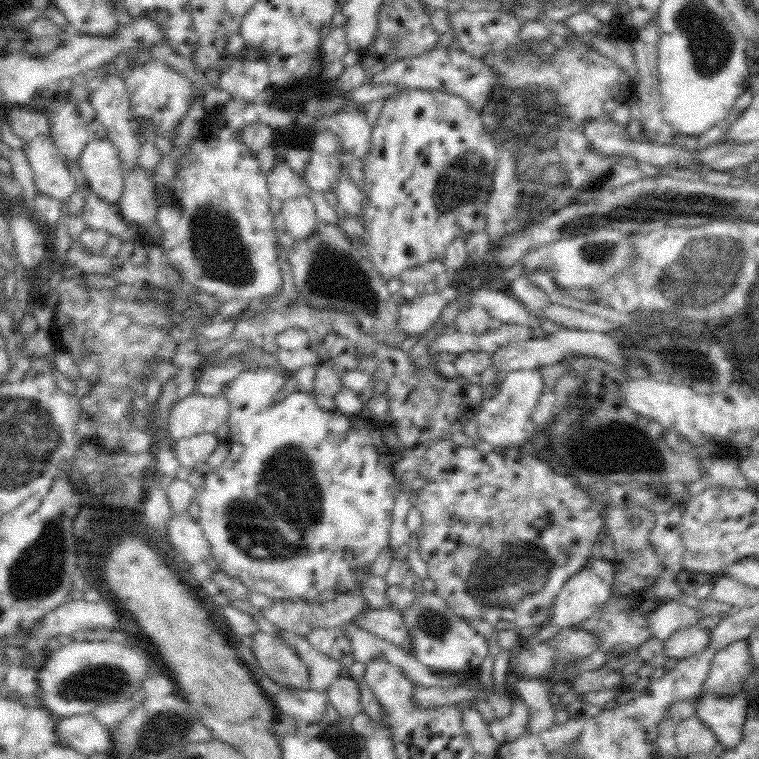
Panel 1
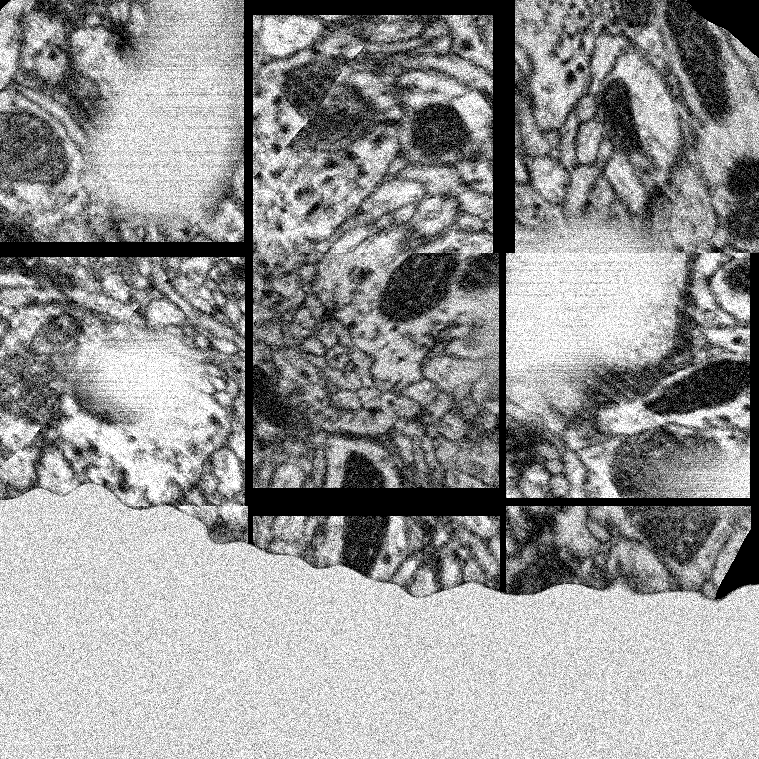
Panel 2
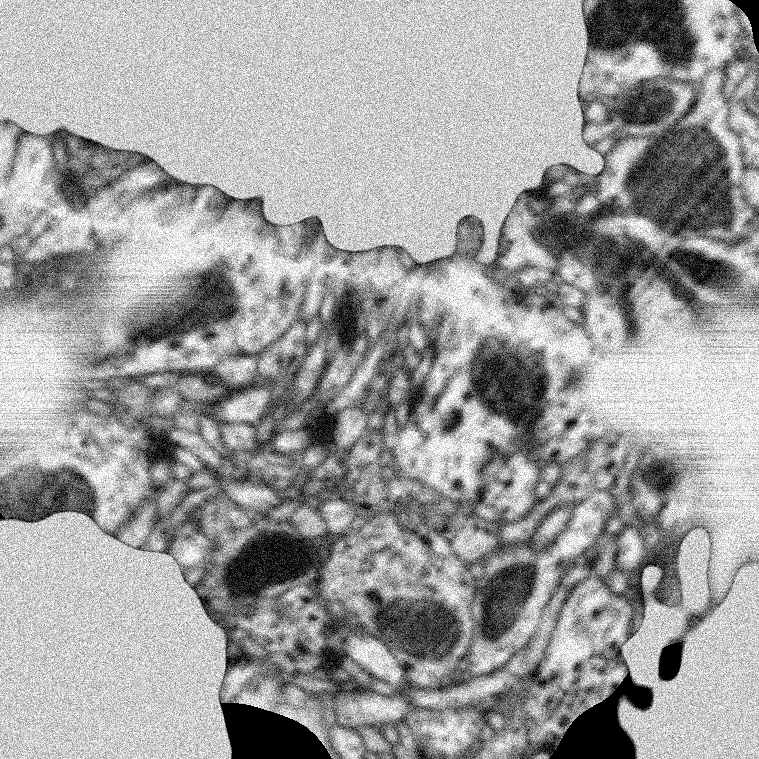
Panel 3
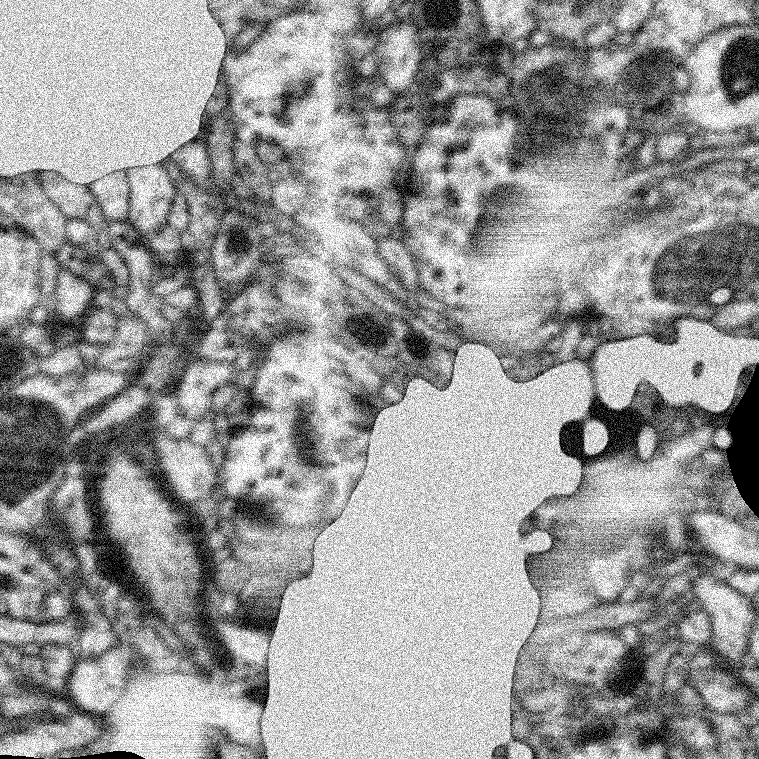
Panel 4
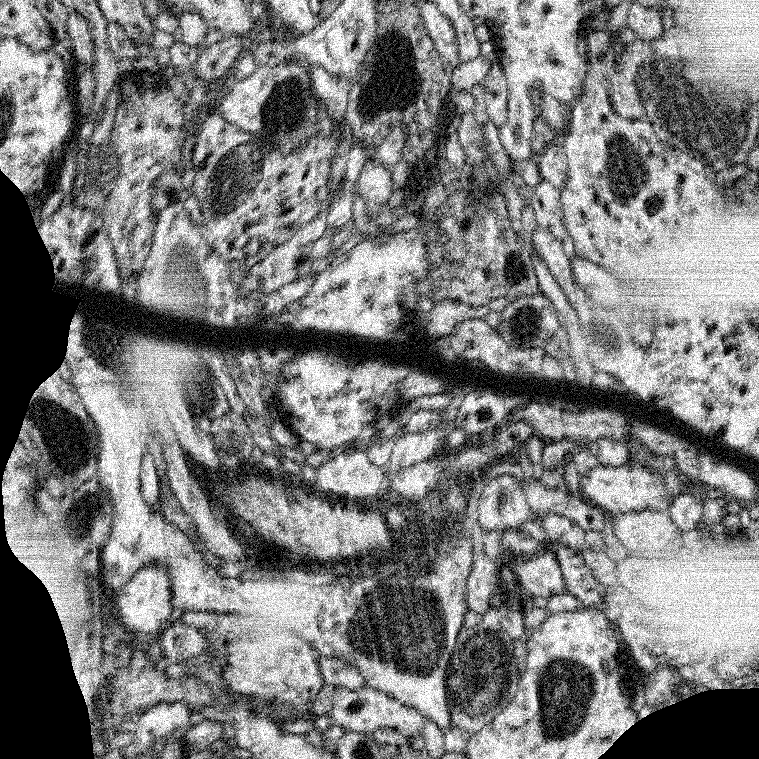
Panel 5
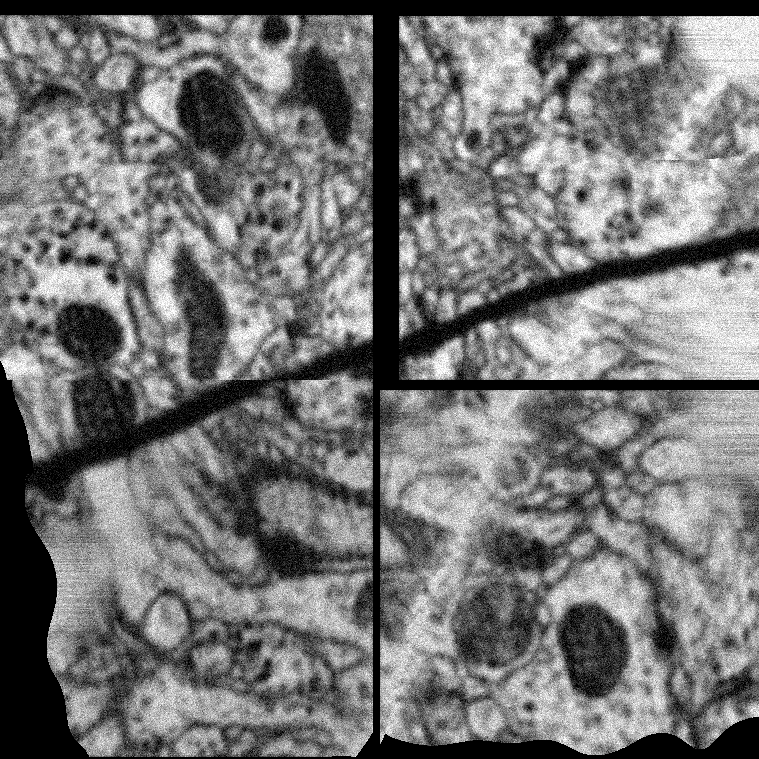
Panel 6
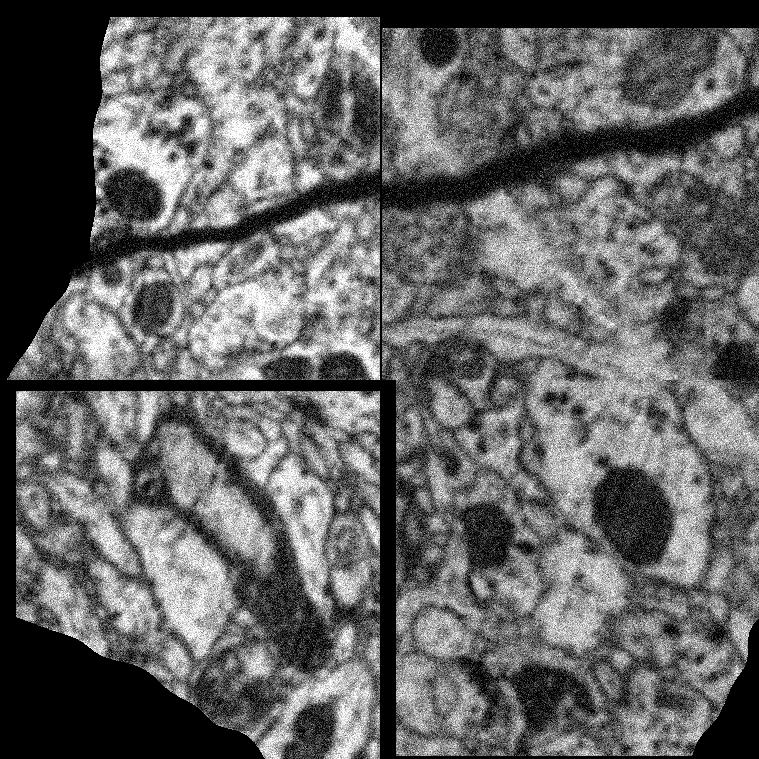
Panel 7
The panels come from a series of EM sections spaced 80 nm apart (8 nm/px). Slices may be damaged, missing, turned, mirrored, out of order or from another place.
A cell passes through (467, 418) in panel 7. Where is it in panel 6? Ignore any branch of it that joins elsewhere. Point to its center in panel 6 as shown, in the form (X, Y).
(545, 345)

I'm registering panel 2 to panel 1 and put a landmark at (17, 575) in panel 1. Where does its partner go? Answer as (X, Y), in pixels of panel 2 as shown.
(735, 392)

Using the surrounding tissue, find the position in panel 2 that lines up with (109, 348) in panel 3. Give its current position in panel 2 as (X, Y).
(81, 337)

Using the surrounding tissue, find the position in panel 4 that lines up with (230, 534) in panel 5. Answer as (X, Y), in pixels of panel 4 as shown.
(137, 599)

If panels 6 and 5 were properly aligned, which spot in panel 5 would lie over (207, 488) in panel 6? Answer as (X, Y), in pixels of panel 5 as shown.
(206, 489)

